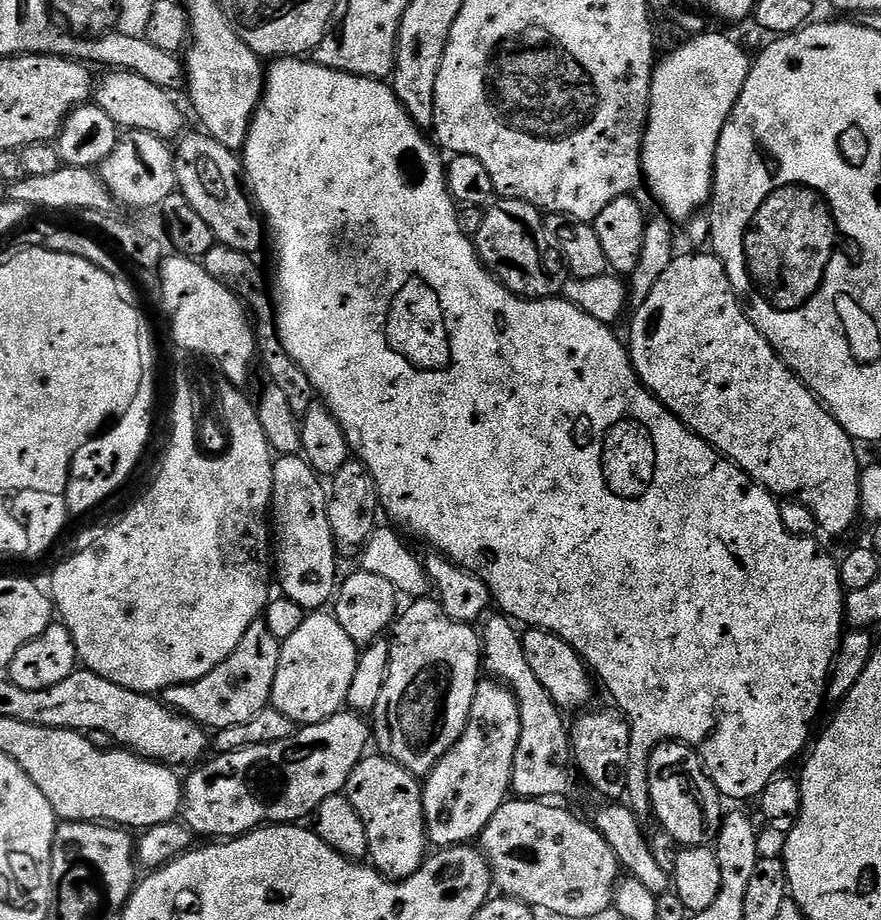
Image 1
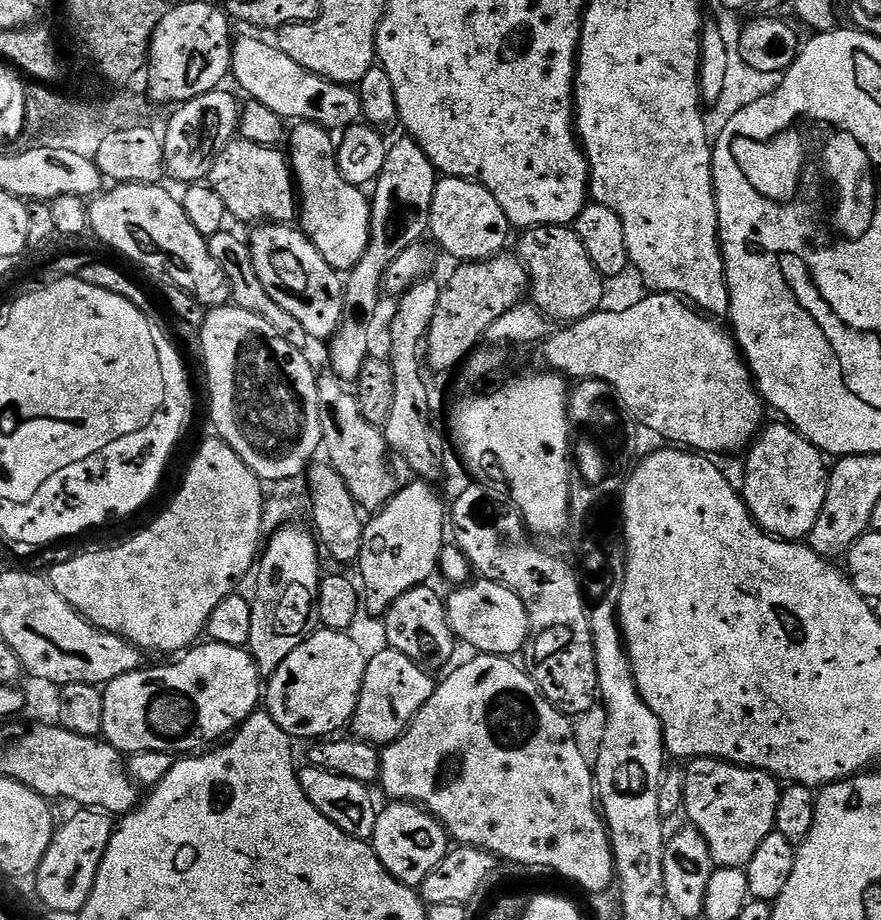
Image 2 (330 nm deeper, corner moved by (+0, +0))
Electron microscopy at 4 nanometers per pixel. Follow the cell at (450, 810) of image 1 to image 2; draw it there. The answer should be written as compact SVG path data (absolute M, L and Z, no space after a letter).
M388 802L379 809L380 817L370 841L382 866L398 882L418 886L446 858L450 837L444 825L432 813L411 802Z

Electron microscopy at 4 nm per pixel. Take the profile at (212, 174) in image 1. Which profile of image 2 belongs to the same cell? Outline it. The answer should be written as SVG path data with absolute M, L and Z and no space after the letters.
M260 222L251 229L250 247L254 270L258 274L258 282L266 286L266 294L286 310L306 330L313 341L331 341L340 323L344 320L344 285L341 273L318 254L312 241L304 235L299 227L286 224Z

